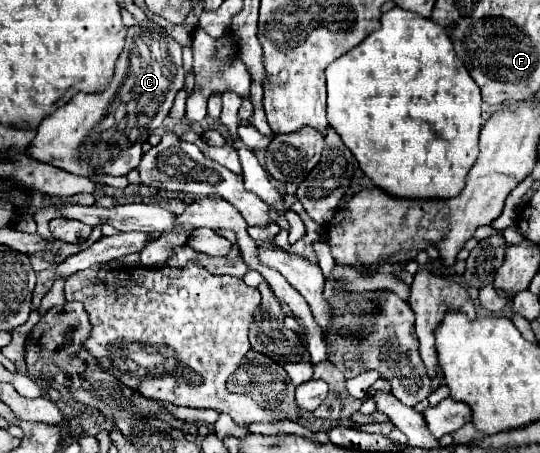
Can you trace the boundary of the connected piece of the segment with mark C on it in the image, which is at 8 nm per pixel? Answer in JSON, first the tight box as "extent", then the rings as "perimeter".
{"extent":[28,20,182,175],"perimeter":[[[150,20],[136,23],[126,29],[126,45],[110,85],[100,93],[76,93],[64,107],[44,117],[28,149],[34,159],[74,175],[126,175],[140,163],[142,143],[162,125],[182,85],[178,41]]]}

